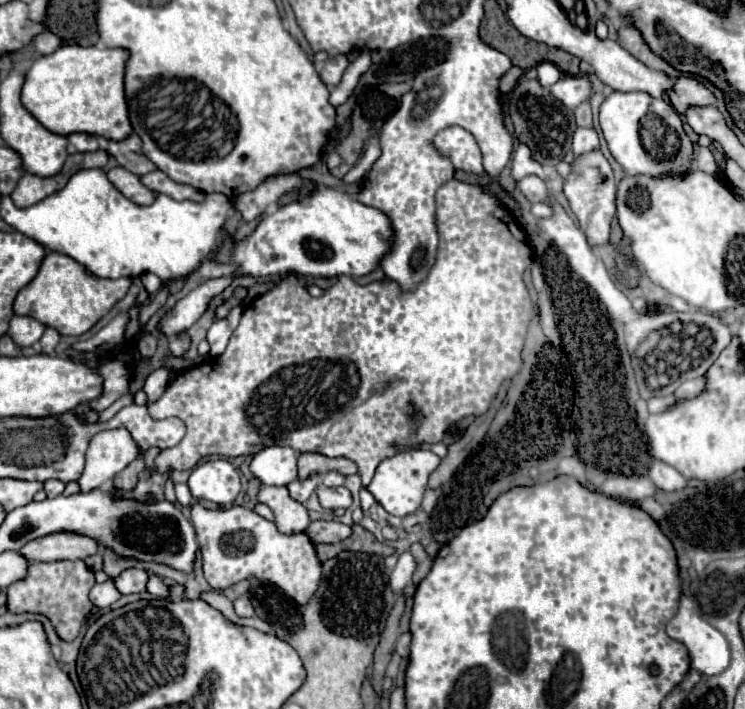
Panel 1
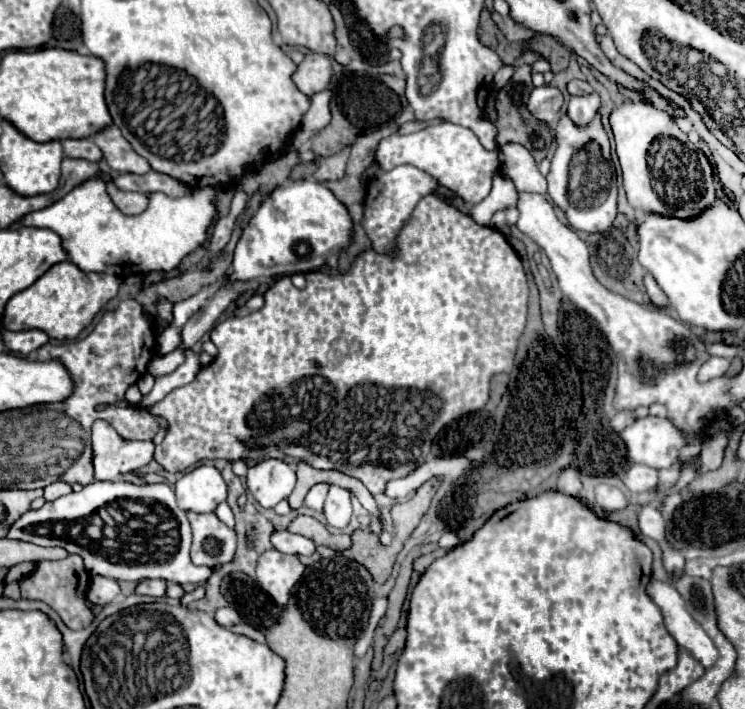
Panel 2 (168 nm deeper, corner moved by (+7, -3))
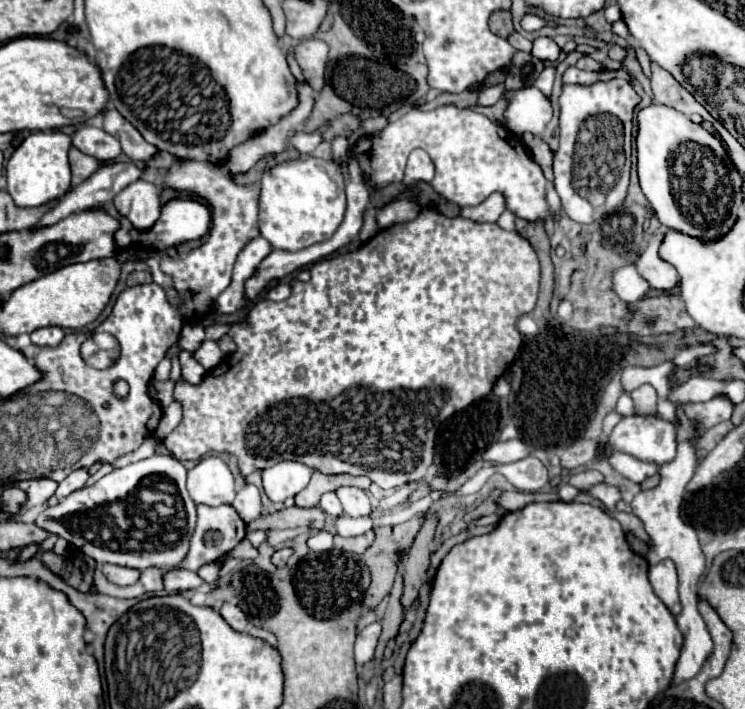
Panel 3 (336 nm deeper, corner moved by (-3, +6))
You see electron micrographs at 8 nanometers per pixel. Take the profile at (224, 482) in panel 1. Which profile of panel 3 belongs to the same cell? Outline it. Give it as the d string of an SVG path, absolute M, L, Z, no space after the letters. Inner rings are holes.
M221 457L201 459L187 475L187 489L195 505L233 503L235 483L229 467Z

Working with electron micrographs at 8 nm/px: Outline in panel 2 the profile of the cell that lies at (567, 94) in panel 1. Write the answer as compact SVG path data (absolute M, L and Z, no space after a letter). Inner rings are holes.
M545 84L545 86L539 86L539 88L533 88L531 92L531 98L527 102L527 108L529 112L541 120L541 122L555 122L561 108L565 104L565 98L561 94L559 88L551 86L551 84Z

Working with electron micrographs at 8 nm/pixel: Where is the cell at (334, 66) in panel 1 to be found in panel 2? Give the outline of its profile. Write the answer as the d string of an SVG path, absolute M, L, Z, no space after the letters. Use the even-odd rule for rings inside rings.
M307 54L305 60L297 66L297 72L293 74L293 82L303 94L313 96L329 86L331 76L333 76L333 64L329 56Z

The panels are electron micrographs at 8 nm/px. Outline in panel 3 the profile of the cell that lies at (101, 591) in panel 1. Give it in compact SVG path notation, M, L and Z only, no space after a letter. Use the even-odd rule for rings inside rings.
M103 563L99 565L99 569L103 571L103 575L115 583L115 585L133 585L139 579L139 571L131 569L131 567L121 567L121 565L111 565L111 563Z

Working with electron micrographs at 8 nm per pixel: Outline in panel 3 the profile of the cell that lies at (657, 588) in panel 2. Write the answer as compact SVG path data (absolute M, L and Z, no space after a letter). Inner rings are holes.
M663 559L661 563L649 567L649 581L655 595L667 605L667 609L677 615L681 611L679 595L677 595L677 569L671 559Z

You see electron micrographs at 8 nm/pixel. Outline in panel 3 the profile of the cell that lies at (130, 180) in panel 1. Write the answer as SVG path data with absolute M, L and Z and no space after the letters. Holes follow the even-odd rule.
M135 181L129 187L125 187L121 193L115 195L113 205L117 213L131 221L131 225L139 231L151 229L161 213L161 201L159 201L159 187L155 187L149 181Z

